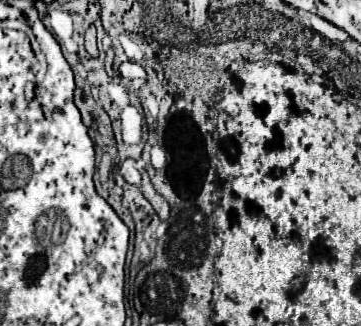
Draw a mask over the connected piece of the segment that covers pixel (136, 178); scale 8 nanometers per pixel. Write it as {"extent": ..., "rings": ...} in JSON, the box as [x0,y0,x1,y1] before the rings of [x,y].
{"extent":[121,159,141,185],"rings":[[[125,159],[125,161],[121,163],[121,175],[123,175],[123,179],[125,179],[127,183],[131,183],[131,185],[139,185],[139,183],[141,183],[141,173],[139,173],[139,169],[135,167],[135,161],[133,161],[133,159]]]}

